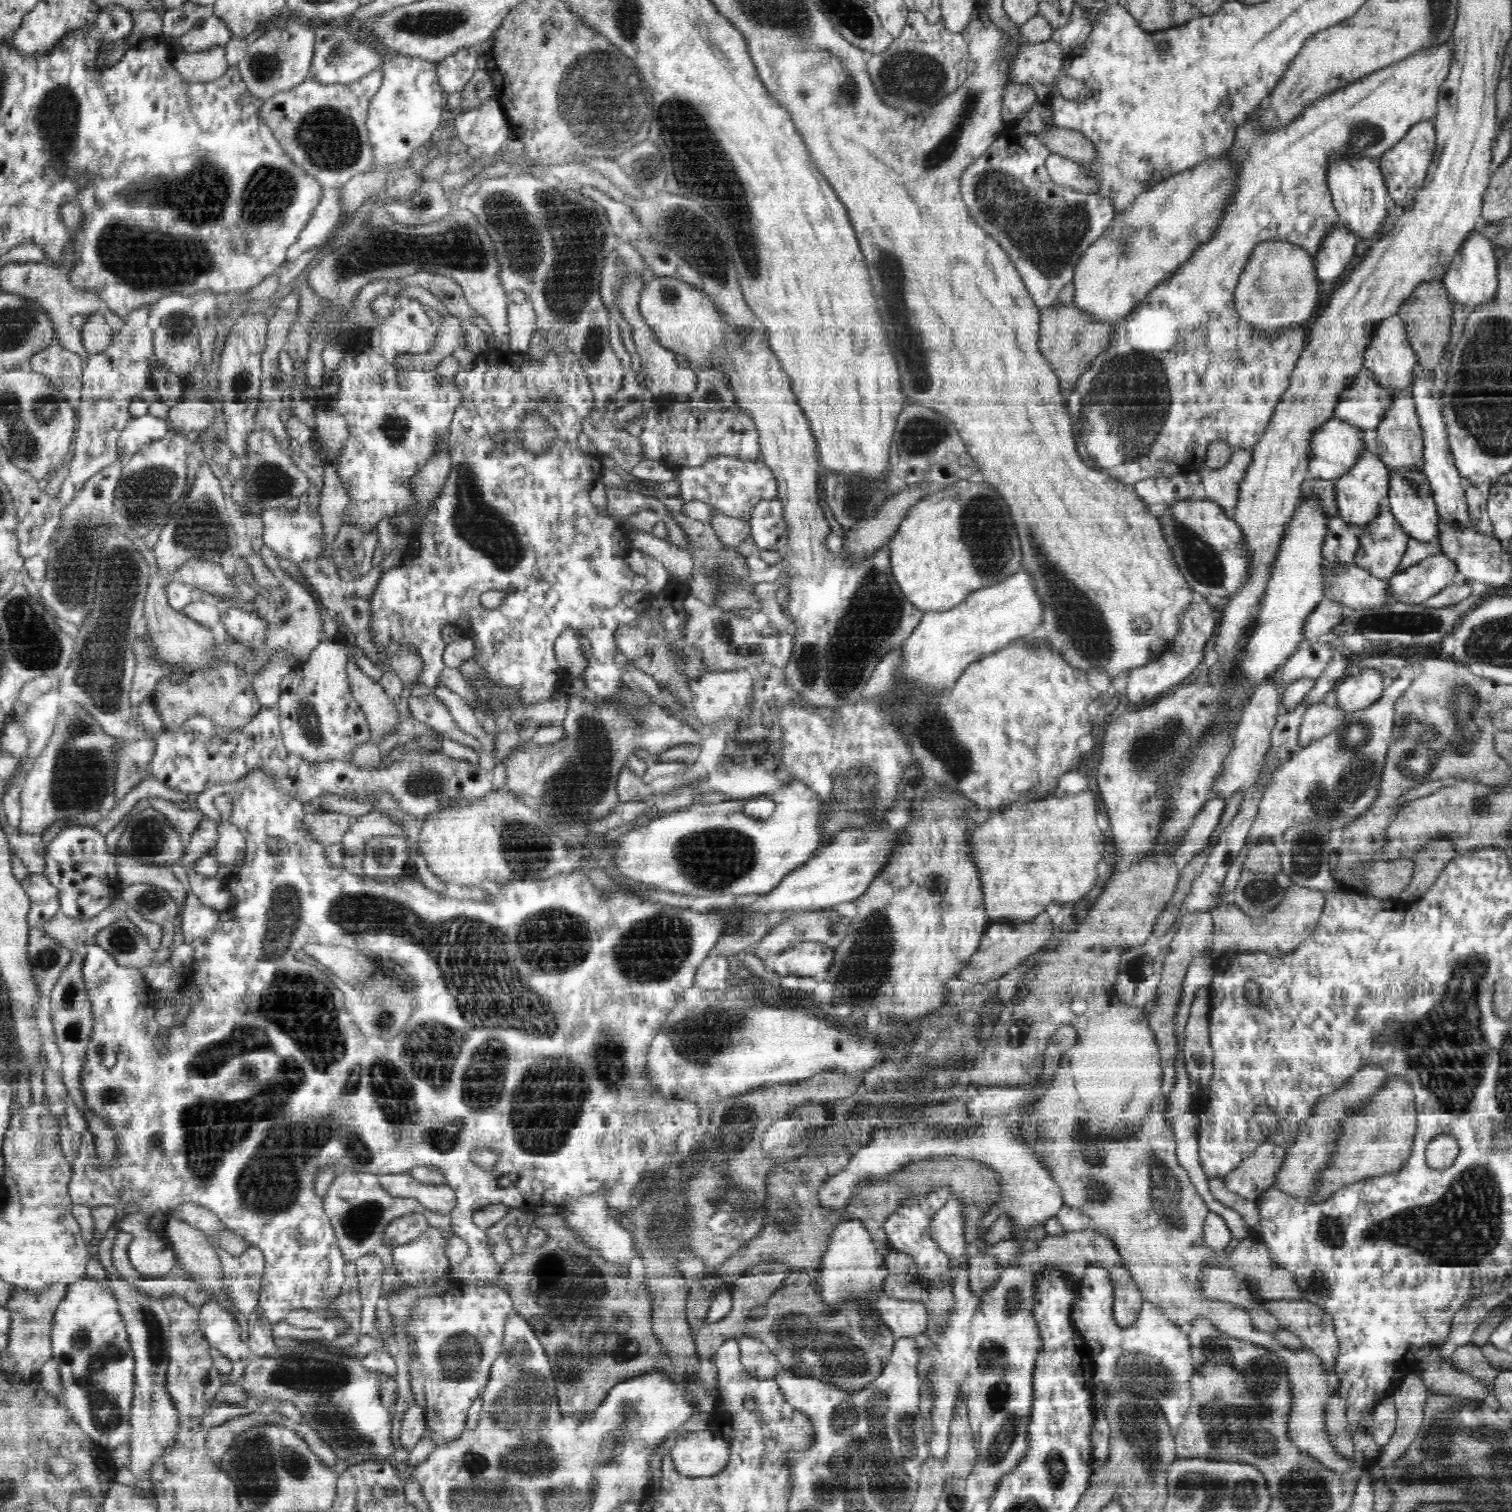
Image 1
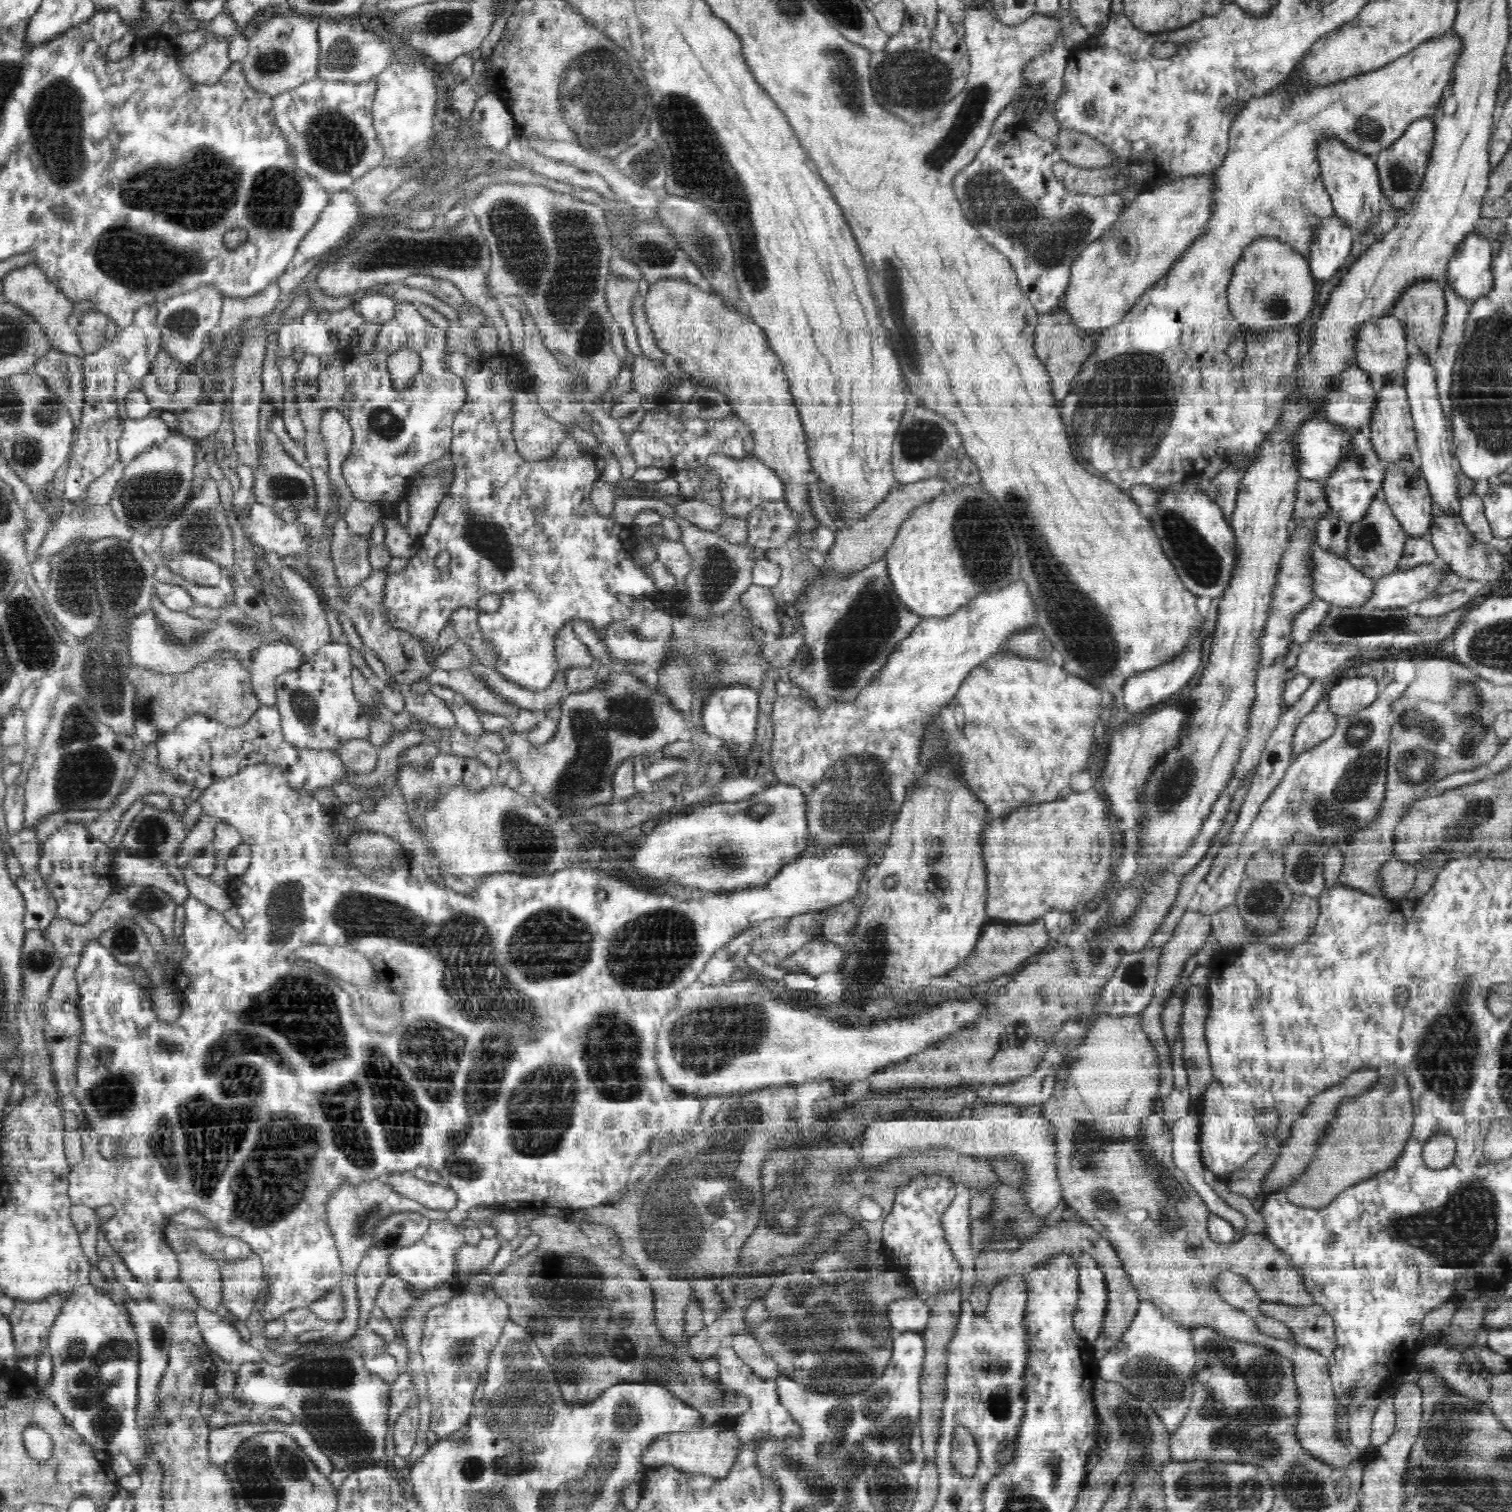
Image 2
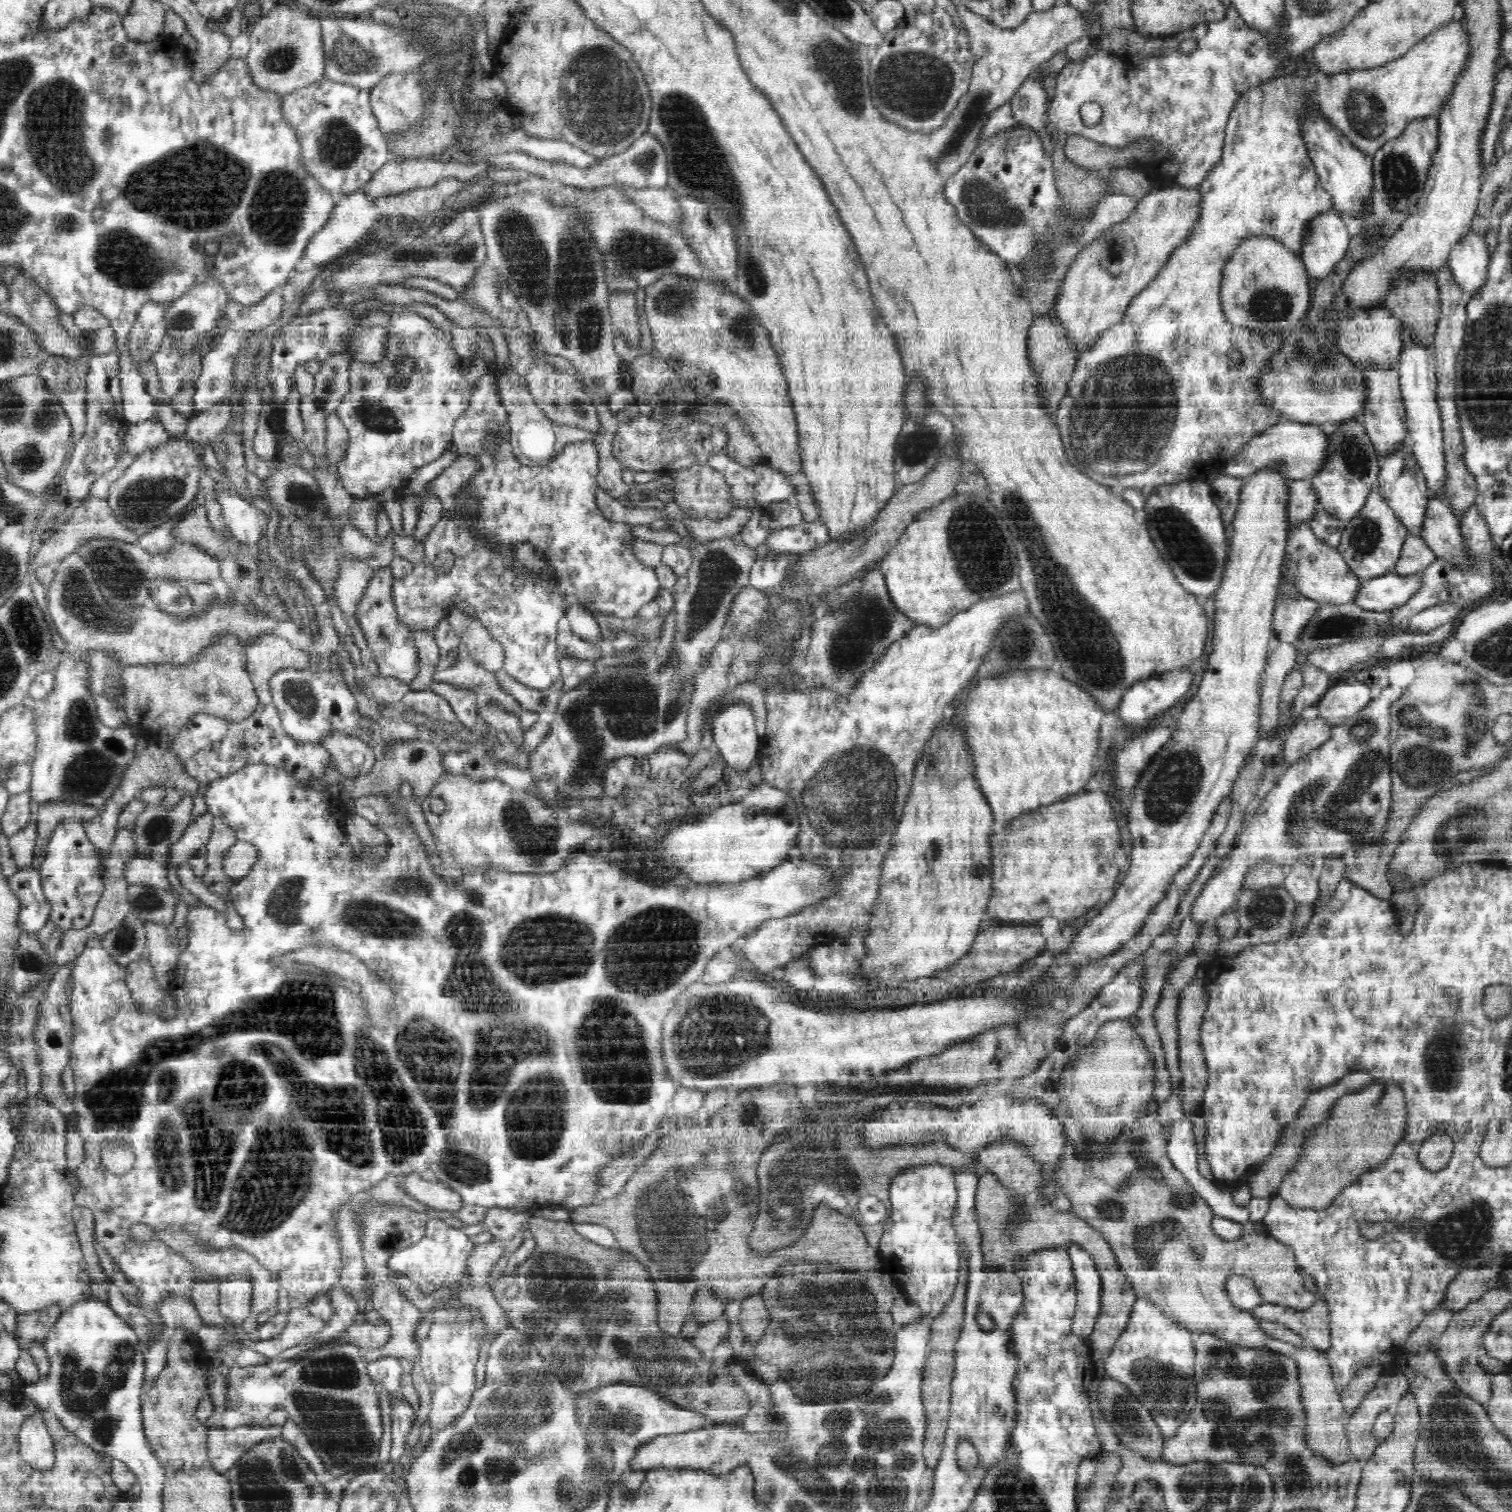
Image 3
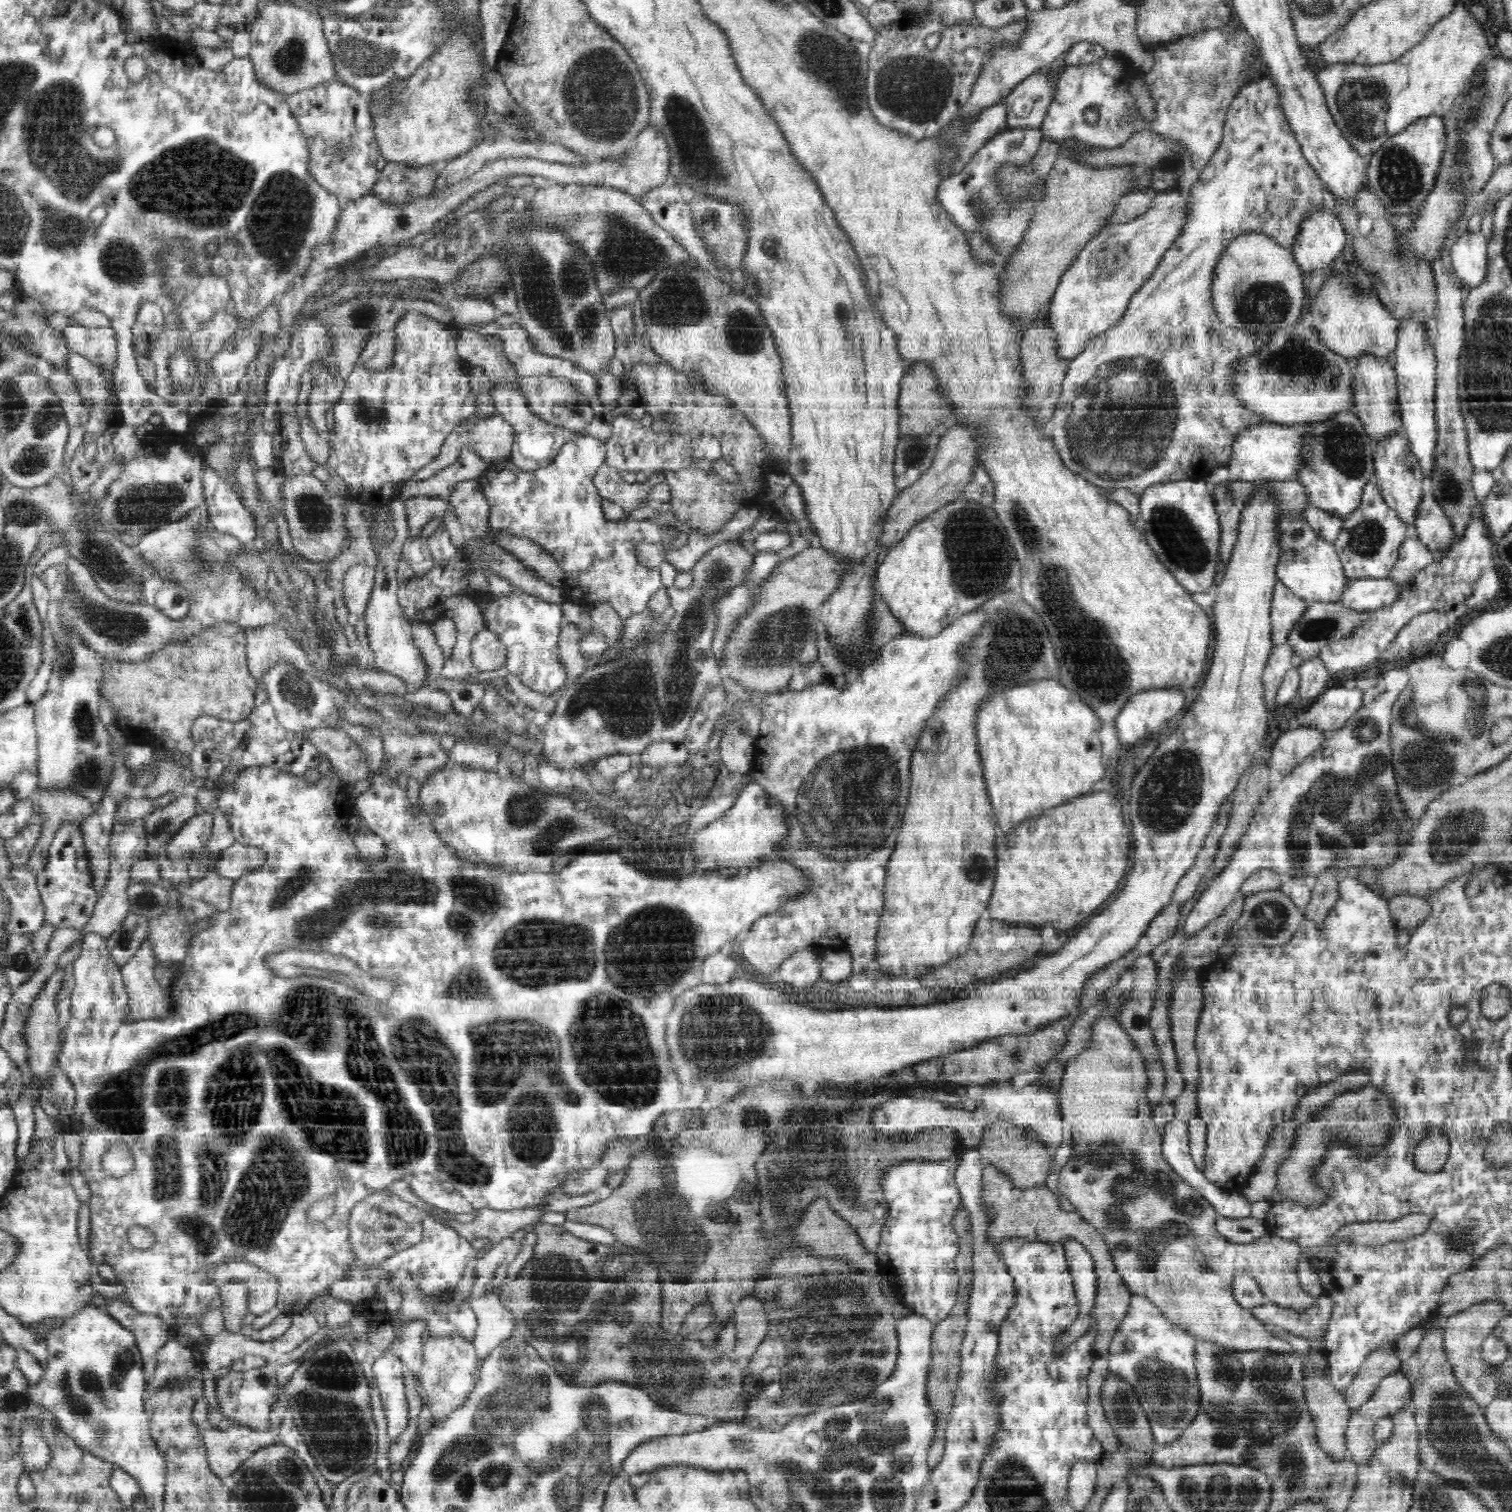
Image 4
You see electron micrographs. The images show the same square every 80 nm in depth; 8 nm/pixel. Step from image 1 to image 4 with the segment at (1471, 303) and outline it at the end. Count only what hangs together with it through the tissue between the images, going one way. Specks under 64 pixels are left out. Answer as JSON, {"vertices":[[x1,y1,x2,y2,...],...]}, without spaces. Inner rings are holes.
{"vertices":[[1480,230,1468,232,1456,239,1450,248,1453,271,1466,288,1476,288,1486,278,1488,253,1486,238]]}

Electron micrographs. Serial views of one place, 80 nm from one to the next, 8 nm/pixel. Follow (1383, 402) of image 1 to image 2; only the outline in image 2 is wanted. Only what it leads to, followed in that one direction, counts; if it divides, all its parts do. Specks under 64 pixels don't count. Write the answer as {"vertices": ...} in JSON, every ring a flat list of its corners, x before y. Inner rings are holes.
{"vertices":[[1356,366,1348,367,1315,418,1354,430,1372,422,1377,404,1378,390,1371,387,1370,375]]}

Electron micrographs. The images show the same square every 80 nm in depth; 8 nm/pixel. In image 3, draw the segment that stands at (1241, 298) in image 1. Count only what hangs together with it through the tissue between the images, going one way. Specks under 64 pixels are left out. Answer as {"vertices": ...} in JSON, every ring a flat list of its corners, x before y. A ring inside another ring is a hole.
{"vertices":[[1257,236,1244,240,1240,243,1240,252,1236,252,1236,256,1232,256,1232,264,1228,264,1228,276,1224,276,1224,313,1227,320,1256,332,1276,332,1296,327,1310,306,1308,279,1310,277,1306,276,1303,259,1297,251,1272,237]]}

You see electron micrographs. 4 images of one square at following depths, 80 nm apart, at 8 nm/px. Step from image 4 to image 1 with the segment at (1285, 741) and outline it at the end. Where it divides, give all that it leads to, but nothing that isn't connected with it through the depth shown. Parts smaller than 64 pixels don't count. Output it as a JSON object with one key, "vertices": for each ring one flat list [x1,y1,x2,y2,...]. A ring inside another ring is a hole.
{"vertices":[[1322,702,1310,706,1304,712,1299,730,1299,748,1306,748,1306,746,1314,743,1315,740,1334,732,1344,722,1346,714,1339,704,1328,706,1328,704]]}

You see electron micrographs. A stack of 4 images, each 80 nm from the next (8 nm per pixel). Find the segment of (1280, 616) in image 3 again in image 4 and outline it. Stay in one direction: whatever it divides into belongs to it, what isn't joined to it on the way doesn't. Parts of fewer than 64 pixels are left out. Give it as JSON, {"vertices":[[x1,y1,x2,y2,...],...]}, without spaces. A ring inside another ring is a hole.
{"vertices":[[1278,581,1271,602,1271,641,1274,646,1287,642,1292,625,1304,614,1308,602]]}

